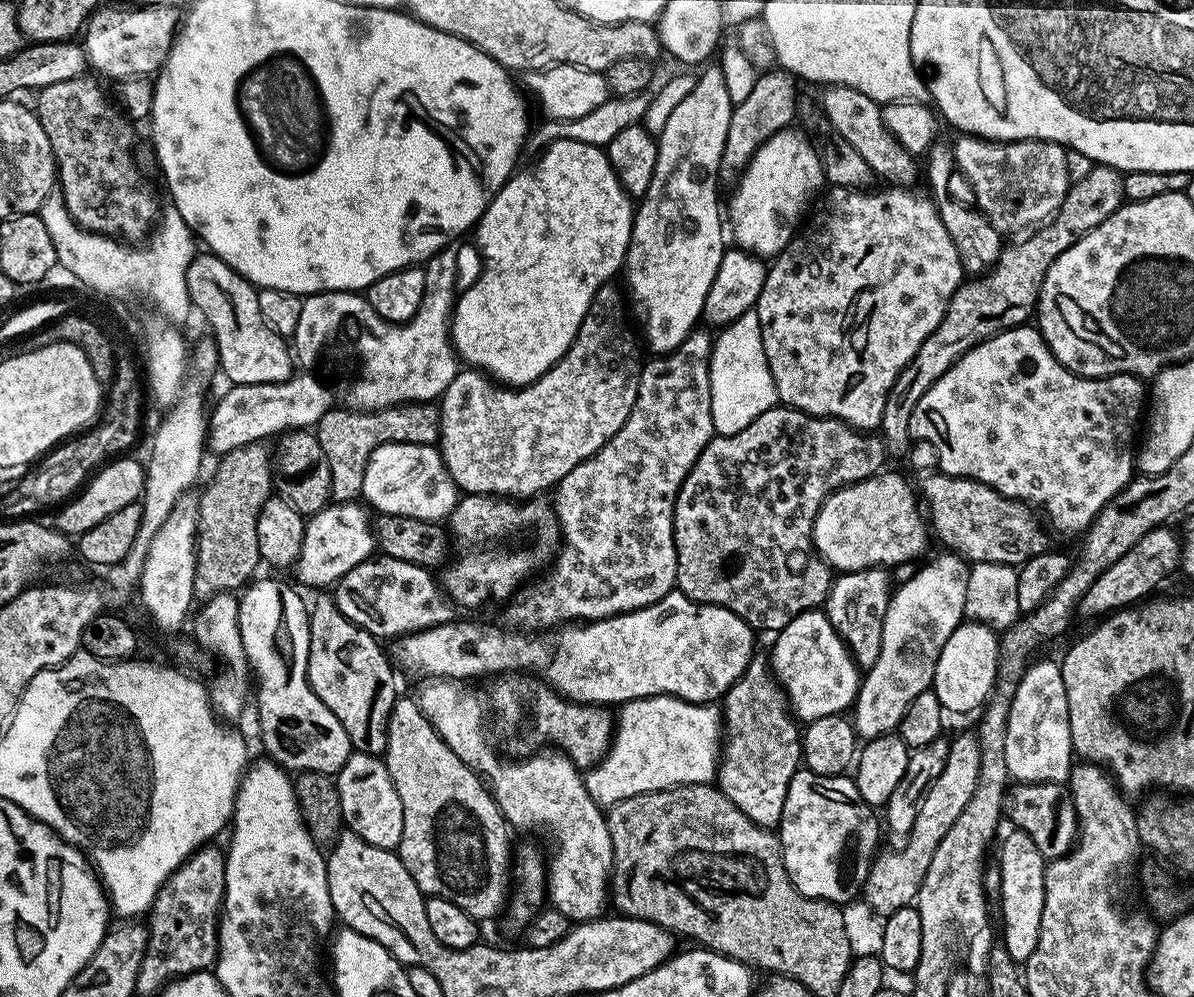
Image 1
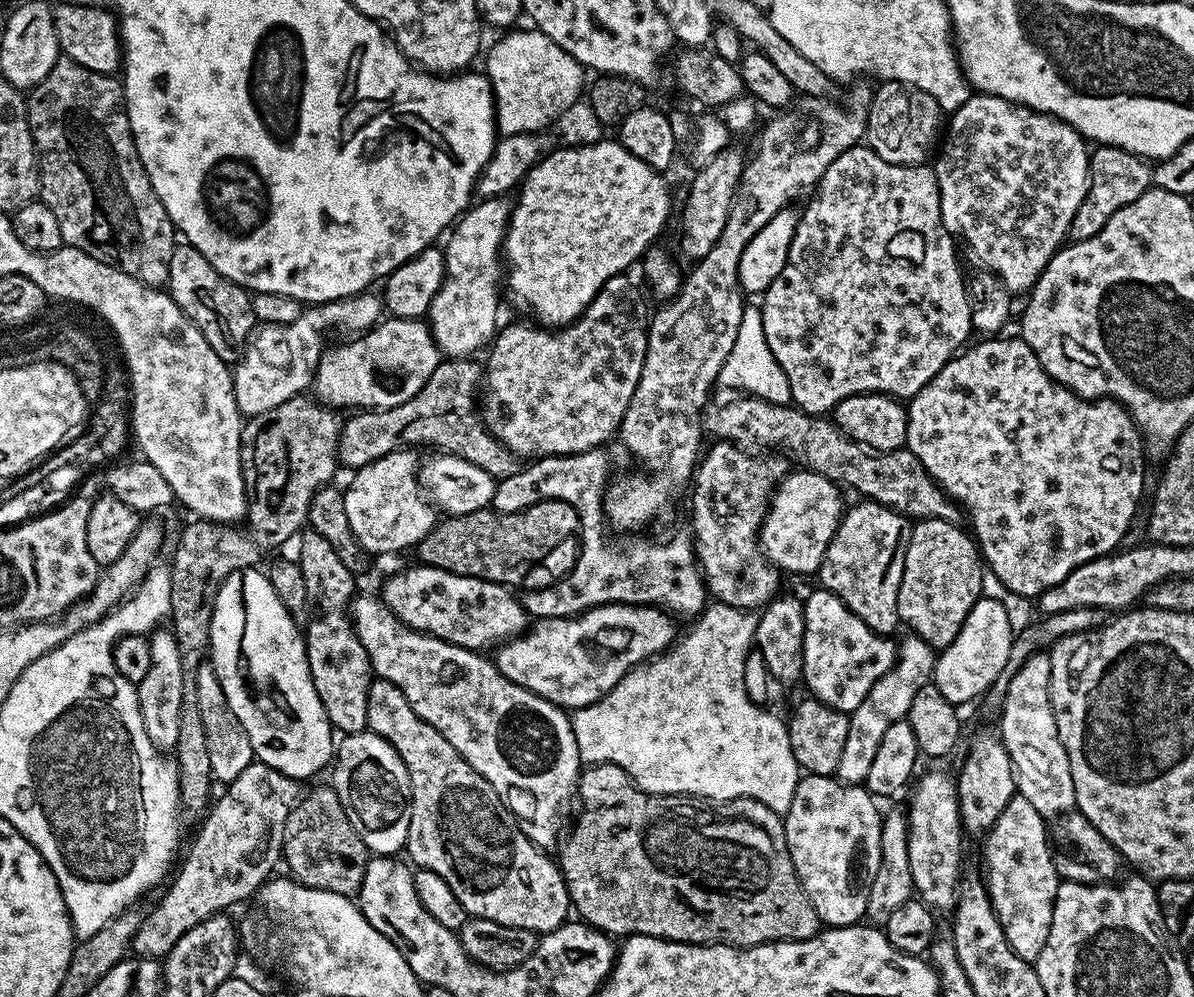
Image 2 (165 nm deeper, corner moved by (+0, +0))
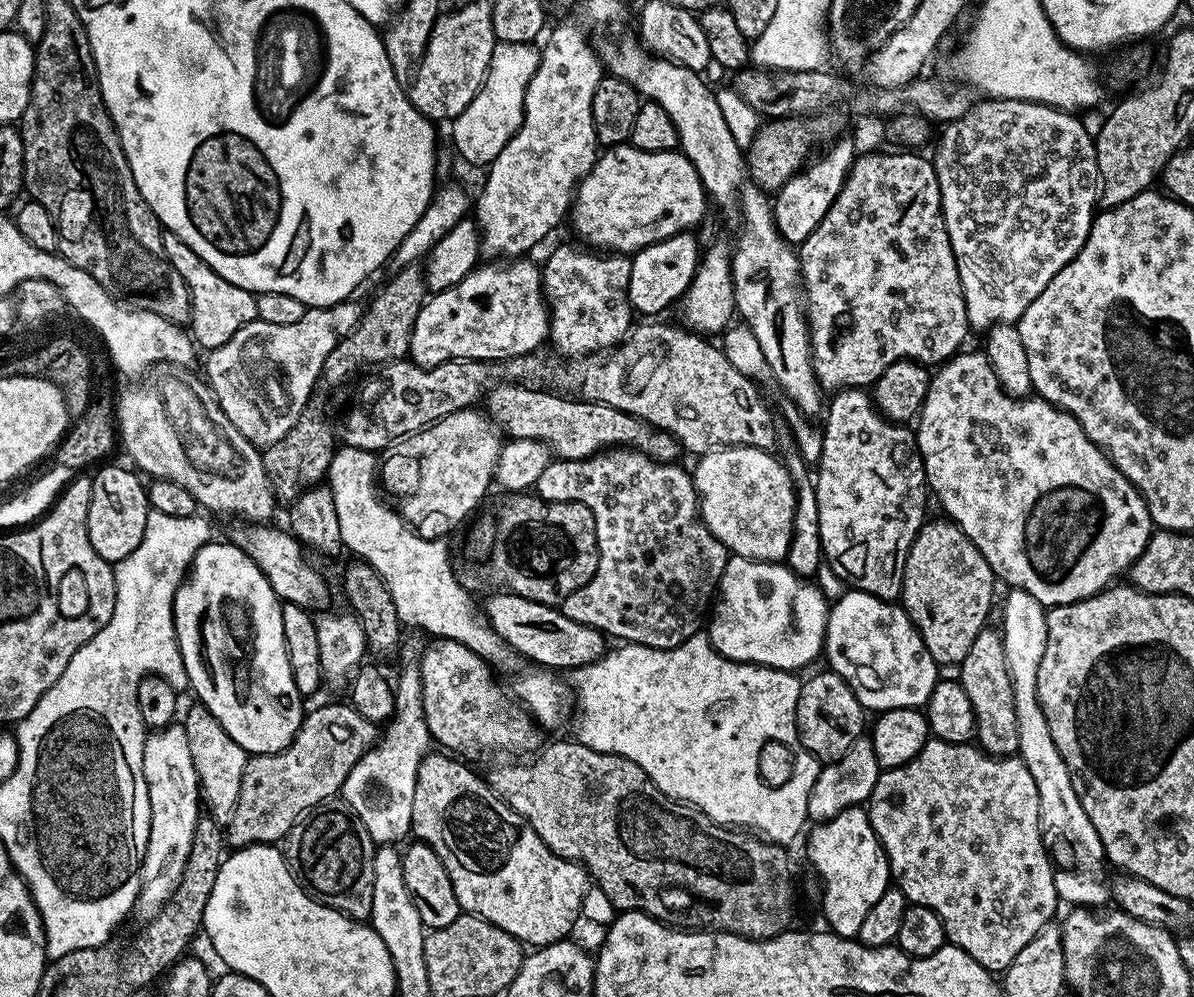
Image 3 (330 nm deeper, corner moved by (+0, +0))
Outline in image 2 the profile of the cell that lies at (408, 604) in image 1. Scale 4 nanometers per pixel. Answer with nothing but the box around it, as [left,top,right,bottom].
[382,566,530,650]

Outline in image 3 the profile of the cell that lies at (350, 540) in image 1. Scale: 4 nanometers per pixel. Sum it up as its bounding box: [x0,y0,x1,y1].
[378,407,502,538]

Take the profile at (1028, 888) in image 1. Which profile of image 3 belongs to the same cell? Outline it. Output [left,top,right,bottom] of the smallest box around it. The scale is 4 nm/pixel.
[866,738,1058,974]

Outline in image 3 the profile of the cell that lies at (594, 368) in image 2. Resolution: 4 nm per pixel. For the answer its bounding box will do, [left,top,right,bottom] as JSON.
[542,244,634,358]

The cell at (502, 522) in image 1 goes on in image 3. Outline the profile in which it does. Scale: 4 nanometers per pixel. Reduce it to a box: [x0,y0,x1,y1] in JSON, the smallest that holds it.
[534,446,730,648]

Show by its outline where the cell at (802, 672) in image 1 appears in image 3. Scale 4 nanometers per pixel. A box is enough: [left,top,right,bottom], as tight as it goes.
[822,590,938,714]

